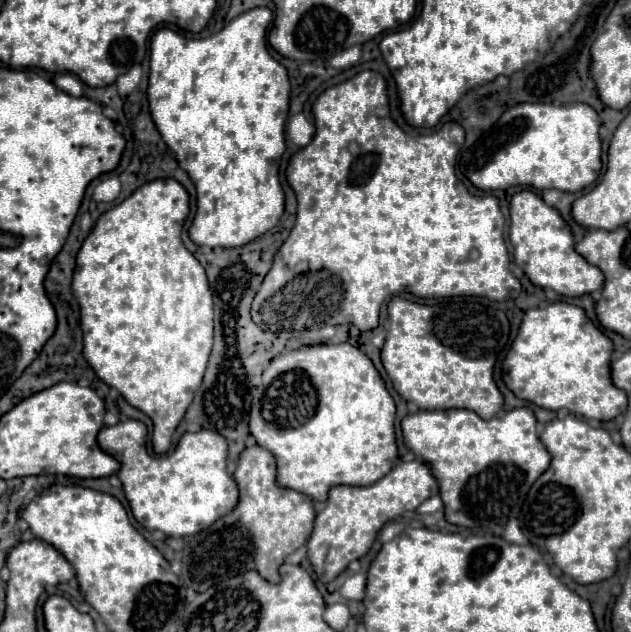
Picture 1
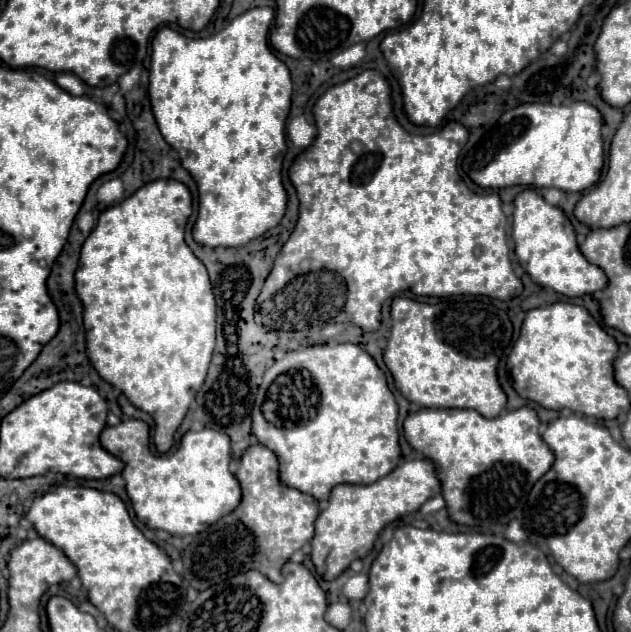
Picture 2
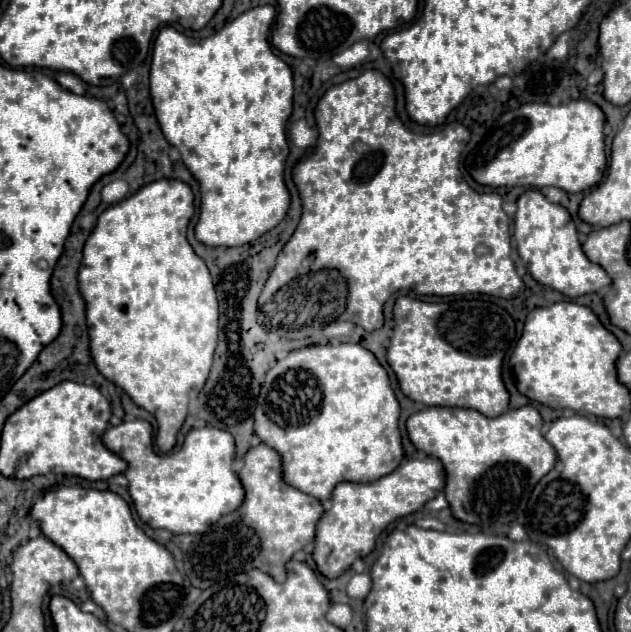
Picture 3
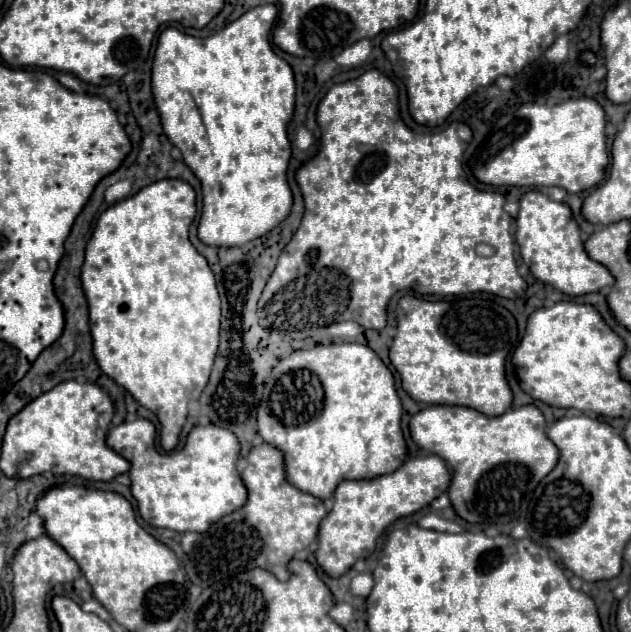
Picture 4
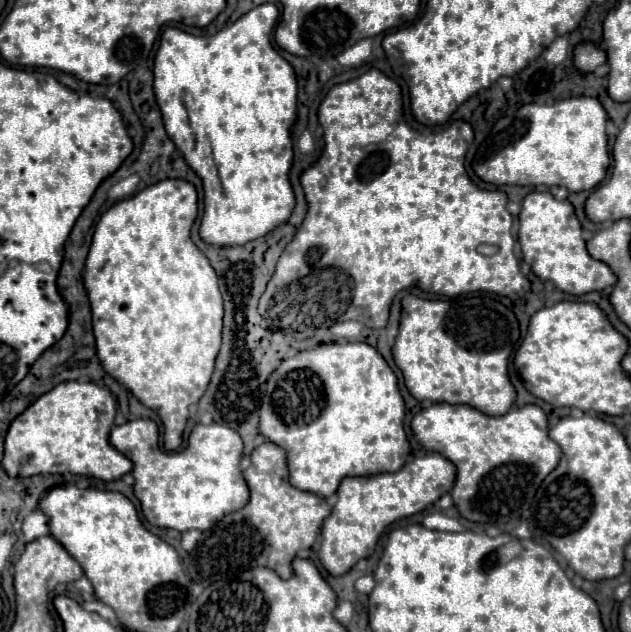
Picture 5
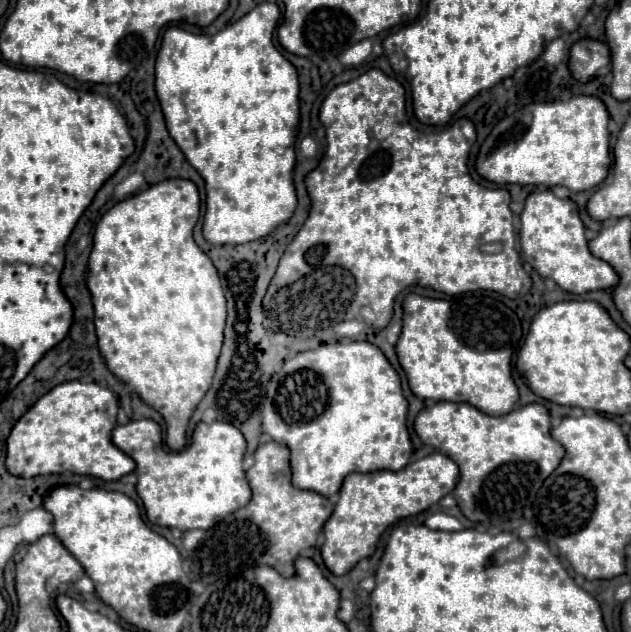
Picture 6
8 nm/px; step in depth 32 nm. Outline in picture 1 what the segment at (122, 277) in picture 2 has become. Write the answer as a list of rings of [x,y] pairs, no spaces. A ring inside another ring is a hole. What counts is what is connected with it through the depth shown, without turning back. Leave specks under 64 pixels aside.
[[[166,178],[166,180],[152,180],[144,186],[140,186],[132,196],[128,196],[124,202],[110,208],[108,212],[104,212],[98,218],[96,226],[92,228],[92,232],[88,234],[88,238],[84,240],[84,244],[78,252],[76,270],[74,270],[74,278],[72,278],[72,292],[74,292],[76,300],[80,302],[80,314],[82,314],[84,358],[94,368],[98,378],[102,378],[108,386],[120,390],[120,394],[128,400],[128,404],[132,404],[134,408],[142,410],[144,414],[148,414],[152,418],[152,422],[154,422],[152,444],[154,444],[154,452],[158,452],[158,454],[164,454],[170,448],[172,434],[174,434],[176,426],[180,424],[180,420],[184,418],[194,392],[202,384],[202,378],[204,378],[204,372],[208,366],[208,356],[212,352],[212,340],[214,340],[214,336],[212,336],[212,292],[208,288],[208,276],[206,276],[202,264],[182,244],[182,226],[184,226],[188,212],[190,212],[190,196],[180,182]]]

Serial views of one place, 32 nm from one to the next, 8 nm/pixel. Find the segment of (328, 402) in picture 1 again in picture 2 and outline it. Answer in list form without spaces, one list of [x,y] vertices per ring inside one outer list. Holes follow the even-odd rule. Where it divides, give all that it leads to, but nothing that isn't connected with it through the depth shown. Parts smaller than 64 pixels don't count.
[[[320,344],[288,352],[266,370],[252,410],[252,434],[276,452],[286,486],[324,502],[336,484],[372,484],[398,466],[402,454],[396,420],[398,404],[372,356],[358,344]]]

